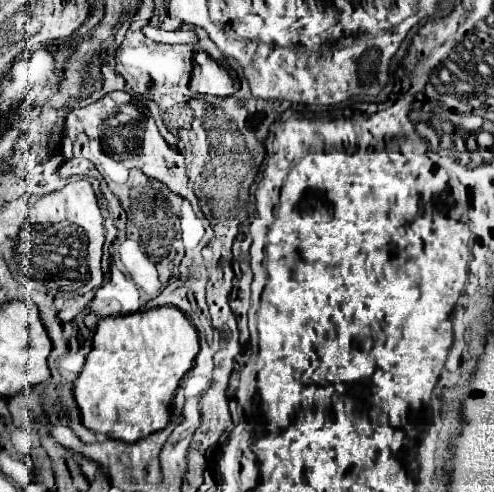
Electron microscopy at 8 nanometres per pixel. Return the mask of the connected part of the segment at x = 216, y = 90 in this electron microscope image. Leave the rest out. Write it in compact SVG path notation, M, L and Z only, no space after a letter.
M196 52L192 78L190 78L190 90L198 92L198 94L228 98L228 96L234 96L238 92L238 88L240 88L240 84L236 80L236 76L232 76L226 68L222 68L214 60L210 60L208 54Z

